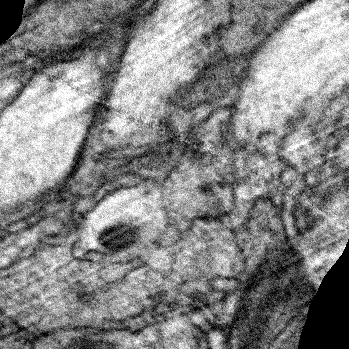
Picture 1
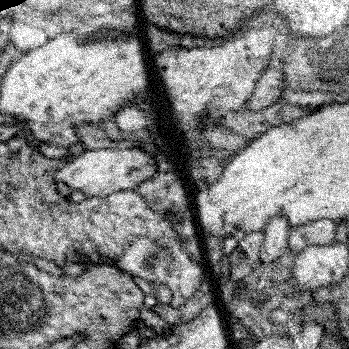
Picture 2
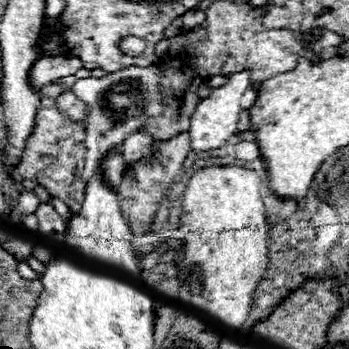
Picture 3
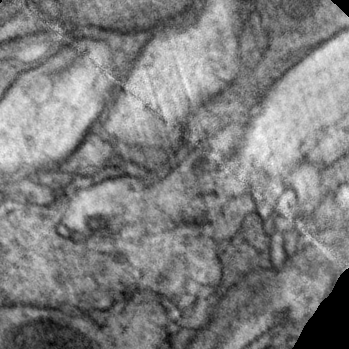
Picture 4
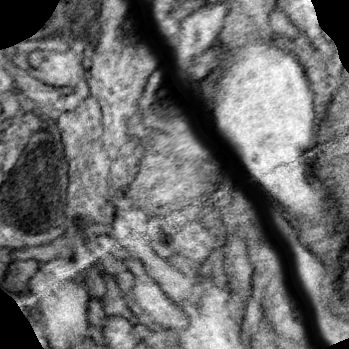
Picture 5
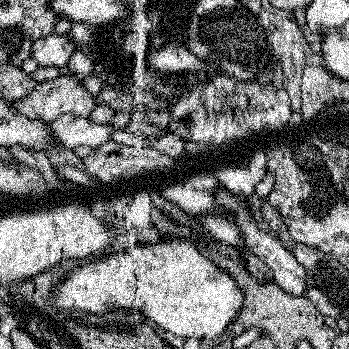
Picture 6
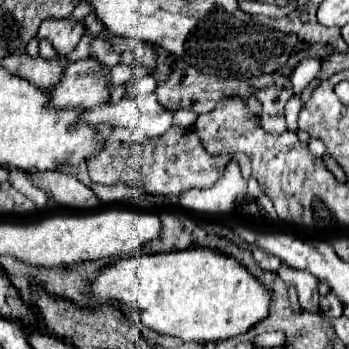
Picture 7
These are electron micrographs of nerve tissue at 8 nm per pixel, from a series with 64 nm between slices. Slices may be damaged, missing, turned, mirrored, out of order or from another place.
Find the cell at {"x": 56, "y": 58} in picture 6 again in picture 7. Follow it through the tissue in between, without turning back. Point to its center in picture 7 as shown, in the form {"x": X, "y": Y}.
{"x": 65, "y": 35}

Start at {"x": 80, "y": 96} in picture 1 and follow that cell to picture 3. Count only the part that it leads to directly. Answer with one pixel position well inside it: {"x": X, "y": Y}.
{"x": 308, "y": 113}

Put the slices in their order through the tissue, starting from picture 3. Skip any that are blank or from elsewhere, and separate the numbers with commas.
3, 2, 4, 1, 7, 5, 6

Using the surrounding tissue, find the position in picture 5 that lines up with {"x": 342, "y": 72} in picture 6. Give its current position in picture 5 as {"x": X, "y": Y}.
{"x": 12, "y": 76}

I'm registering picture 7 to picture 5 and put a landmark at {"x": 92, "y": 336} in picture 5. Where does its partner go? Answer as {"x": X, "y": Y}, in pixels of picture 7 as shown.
{"x": 71, "y": 14}

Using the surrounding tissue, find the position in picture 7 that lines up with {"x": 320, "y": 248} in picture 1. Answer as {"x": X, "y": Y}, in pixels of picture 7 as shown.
{"x": 170, "y": 22}

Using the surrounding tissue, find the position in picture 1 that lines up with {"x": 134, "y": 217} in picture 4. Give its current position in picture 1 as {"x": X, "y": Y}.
{"x": 142, "y": 222}

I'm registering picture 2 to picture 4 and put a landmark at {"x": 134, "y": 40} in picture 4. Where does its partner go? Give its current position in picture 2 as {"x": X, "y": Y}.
{"x": 162, "y": 39}

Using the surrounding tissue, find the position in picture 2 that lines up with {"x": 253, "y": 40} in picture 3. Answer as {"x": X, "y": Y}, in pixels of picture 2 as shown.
{"x": 18, "y": 189}

